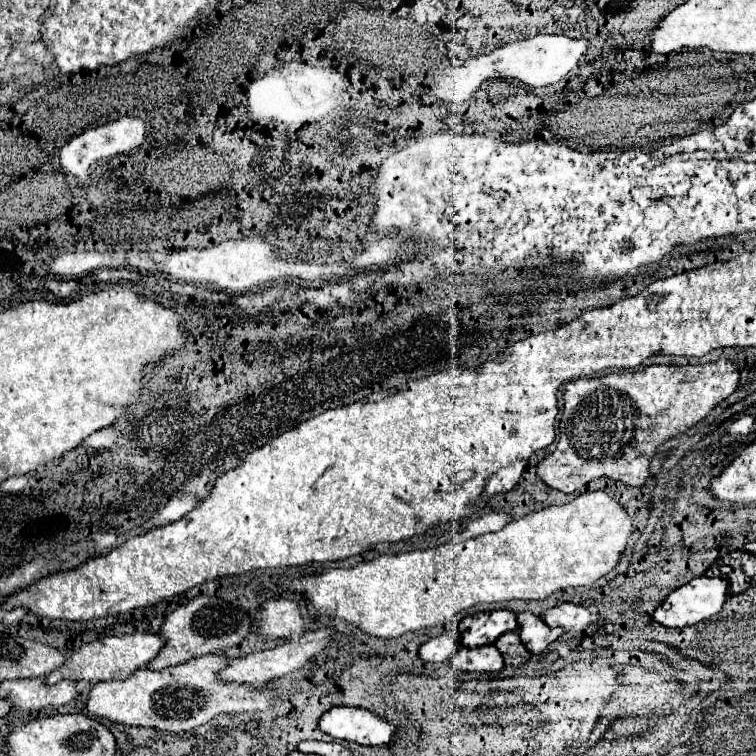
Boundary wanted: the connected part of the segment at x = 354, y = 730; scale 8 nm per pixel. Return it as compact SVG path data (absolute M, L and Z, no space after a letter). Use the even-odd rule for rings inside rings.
M332 708L320 718L320 730L364 746L388 746L396 740L396 726L366 708Z

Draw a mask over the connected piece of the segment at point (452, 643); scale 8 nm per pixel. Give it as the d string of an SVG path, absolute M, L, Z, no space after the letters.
M444 632L436 638L430 638L420 646L420 658L424 662L444 662L450 660L450 656L456 650L456 640L452 632Z

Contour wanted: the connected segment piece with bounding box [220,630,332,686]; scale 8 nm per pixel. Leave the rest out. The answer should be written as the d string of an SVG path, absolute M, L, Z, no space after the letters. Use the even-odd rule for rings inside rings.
M316 630L316 632L306 632L298 638L284 640L284 644L272 648L272 650L262 650L262 652L252 652L246 656L240 656L236 660L230 660L230 666L220 672L220 682L240 682L246 686L264 686L266 682L280 678L284 674L296 672L302 668L314 654L318 654L330 640L332 630Z

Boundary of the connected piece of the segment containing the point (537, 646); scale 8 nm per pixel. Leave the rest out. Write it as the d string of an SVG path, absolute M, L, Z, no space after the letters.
M532 612L518 614L518 624L520 624L522 644L532 654L540 654L548 644L552 644L562 634L560 628L556 628L556 630L550 628L540 616L536 616Z

